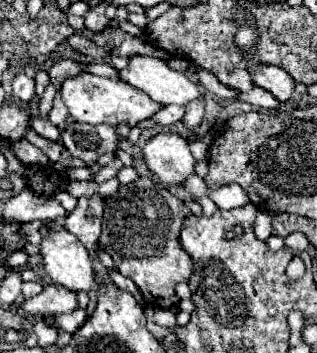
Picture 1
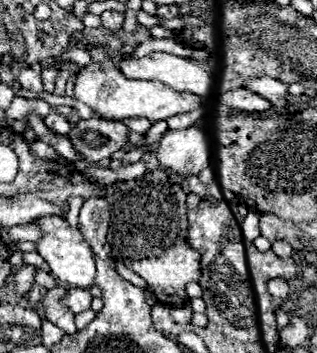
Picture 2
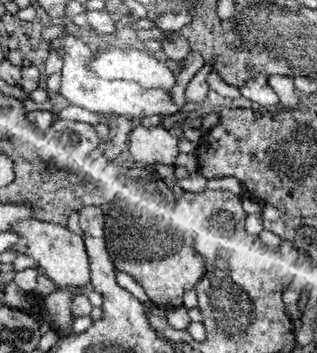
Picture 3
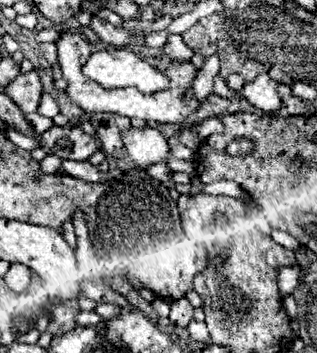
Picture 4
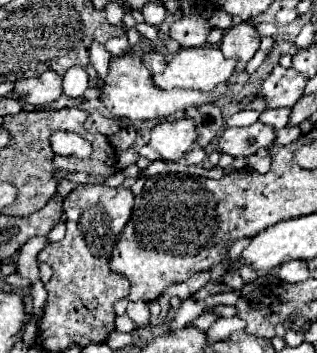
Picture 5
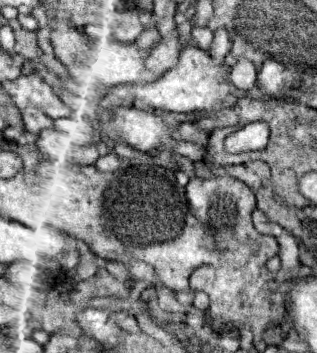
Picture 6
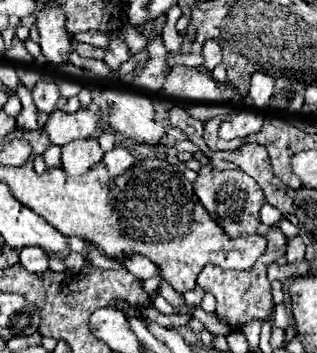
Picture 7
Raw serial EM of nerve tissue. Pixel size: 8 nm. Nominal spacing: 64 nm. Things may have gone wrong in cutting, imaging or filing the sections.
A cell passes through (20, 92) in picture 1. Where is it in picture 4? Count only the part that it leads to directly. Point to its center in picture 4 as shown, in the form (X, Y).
(7, 70)

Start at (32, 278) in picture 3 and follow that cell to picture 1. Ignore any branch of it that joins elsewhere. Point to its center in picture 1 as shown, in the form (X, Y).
(10, 290)

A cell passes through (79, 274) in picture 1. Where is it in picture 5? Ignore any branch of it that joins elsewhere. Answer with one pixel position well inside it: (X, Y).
(303, 238)

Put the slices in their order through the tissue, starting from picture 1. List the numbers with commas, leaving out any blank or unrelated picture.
1, 2, 3, 4, 5, 6, 7

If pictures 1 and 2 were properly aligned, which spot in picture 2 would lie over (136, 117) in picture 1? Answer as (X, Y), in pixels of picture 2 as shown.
(159, 113)

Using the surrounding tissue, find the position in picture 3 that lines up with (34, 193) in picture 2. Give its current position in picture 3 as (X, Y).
(33, 197)

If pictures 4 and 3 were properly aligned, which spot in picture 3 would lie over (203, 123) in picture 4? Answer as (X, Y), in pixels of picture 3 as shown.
(203, 117)

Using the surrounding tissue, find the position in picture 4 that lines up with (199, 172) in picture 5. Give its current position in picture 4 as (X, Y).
(111, 175)

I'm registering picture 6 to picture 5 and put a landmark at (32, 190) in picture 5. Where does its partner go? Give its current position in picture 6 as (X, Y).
(286, 183)

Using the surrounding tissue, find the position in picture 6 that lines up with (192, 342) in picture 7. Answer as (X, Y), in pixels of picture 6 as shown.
(186, 338)

